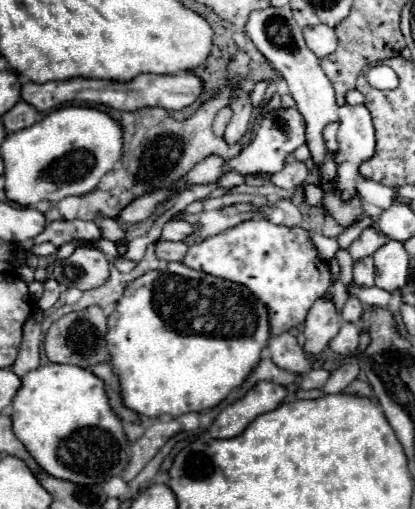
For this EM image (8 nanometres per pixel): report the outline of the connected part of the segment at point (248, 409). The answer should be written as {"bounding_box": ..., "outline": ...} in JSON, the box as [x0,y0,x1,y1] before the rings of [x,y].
{"bounding_box":[210,382,286,438],"outline":[[[258,382],[238,402],[226,406],[210,426],[212,438],[234,438],[260,414],[274,410],[286,396],[286,388]]]}

